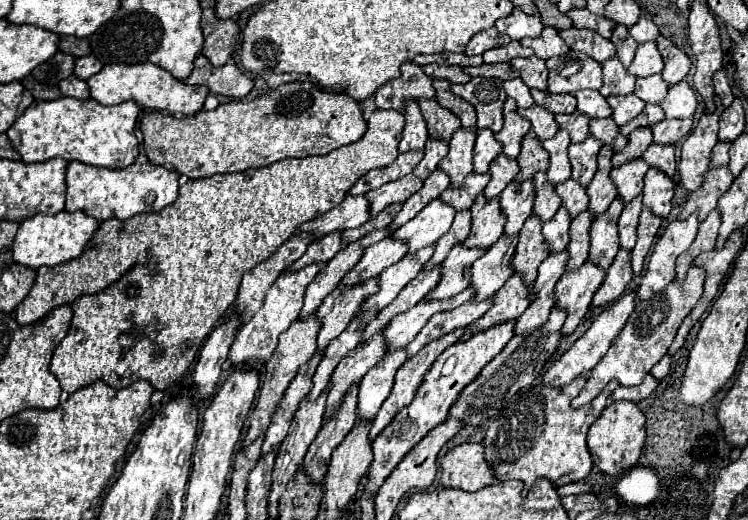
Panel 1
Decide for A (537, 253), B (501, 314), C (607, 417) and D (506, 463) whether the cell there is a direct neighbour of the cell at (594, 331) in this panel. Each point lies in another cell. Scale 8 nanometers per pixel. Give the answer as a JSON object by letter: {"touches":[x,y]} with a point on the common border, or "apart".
{"A":"apart","B":"apart","C":"apart","D":{"touches":[565,384]}}

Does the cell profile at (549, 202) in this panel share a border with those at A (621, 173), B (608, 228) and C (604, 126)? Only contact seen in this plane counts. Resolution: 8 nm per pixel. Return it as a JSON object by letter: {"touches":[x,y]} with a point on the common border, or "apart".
{"A":"apart","B":"apart","C":"apart"}

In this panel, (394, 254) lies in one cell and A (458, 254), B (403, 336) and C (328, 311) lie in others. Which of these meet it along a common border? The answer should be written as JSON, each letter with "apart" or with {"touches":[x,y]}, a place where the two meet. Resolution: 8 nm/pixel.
{"A":"apart","B":"apart","C":{"touches":[358,283]}}

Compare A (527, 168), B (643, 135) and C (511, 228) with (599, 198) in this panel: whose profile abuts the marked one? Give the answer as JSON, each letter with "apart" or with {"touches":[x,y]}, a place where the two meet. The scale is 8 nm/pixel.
{"A":"apart","B":{"touches":[610,160]},"C":"apart"}

